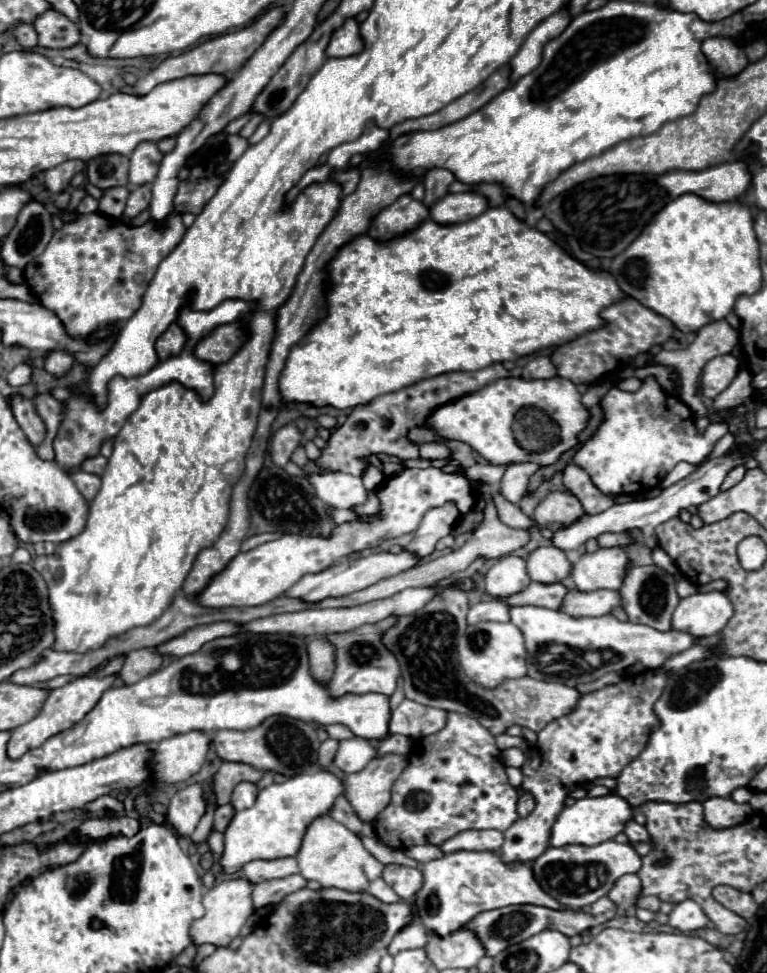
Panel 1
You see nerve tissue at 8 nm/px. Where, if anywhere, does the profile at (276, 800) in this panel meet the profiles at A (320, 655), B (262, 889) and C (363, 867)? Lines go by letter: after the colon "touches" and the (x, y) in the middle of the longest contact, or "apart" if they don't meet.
A: apart
B: apart
C: touches (307, 828)

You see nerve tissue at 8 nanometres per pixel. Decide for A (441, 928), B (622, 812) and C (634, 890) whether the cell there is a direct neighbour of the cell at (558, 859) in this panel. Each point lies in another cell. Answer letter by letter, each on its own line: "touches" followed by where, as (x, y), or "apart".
A: touches (543, 888)
B: touches (581, 844)
C: touches (618, 878)

